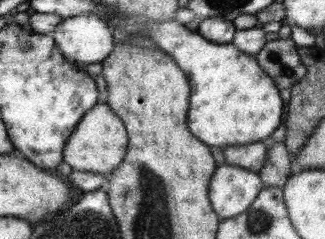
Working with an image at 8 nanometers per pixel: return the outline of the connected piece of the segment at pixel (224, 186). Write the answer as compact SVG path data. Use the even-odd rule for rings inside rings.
M225 164L213 174L208 197L212 199L212 209L224 220L251 208L264 188L264 181L257 172Z

